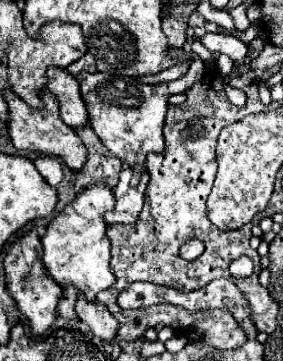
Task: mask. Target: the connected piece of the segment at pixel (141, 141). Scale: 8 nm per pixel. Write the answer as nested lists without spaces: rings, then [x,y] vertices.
[[[198,56],[190,66],[188,74],[184,74],[174,82],[162,82],[162,84],[144,84],[136,78],[114,78],[108,76],[106,72],[80,74],[80,92],[90,114],[90,126],[94,128],[102,144],[134,170],[134,178],[130,180],[132,186],[140,182],[146,154],[162,152],[166,146],[162,128],[168,110],[168,98],[172,94],[184,94],[194,84],[202,82],[202,78],[204,78],[204,62]]]

